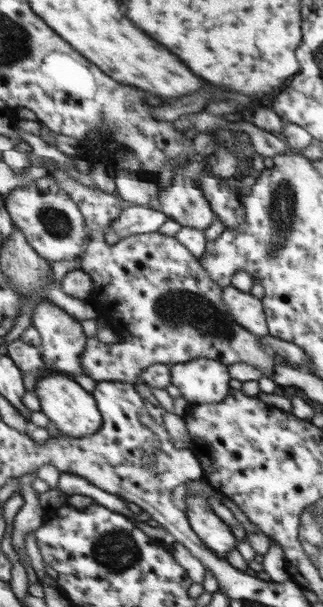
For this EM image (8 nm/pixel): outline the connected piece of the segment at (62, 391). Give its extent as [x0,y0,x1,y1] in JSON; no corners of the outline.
[36,372,105,438]

